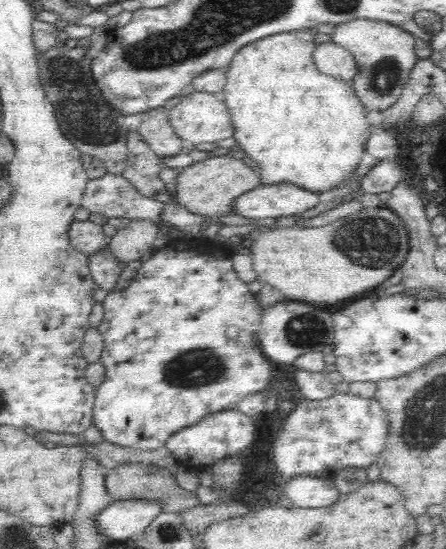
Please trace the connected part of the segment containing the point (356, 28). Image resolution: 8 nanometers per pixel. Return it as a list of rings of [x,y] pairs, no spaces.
[[[357,18],[335,24],[330,39],[353,54],[358,73],[351,86],[367,112],[385,111],[397,102],[419,59],[415,55],[413,34],[387,22]]]

